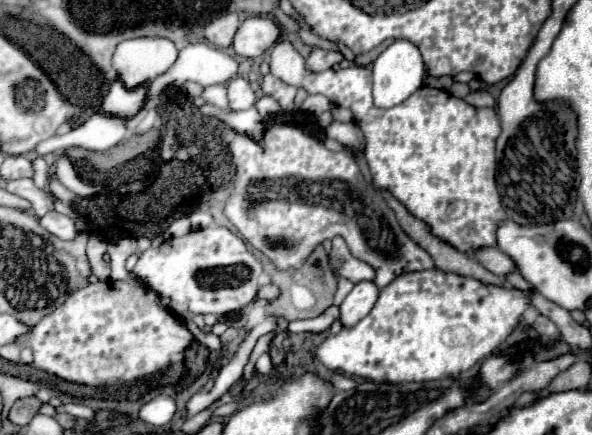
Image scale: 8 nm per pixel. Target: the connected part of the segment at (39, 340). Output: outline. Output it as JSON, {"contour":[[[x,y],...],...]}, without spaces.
{"contour":[[[104,281],[86,285],[74,291],[60,307],[38,321],[30,331],[28,343],[34,353],[34,367],[66,381],[84,385],[118,385],[142,379],[152,373],[164,371],[172,359],[194,341],[190,331],[144,287],[132,285],[130,281]]]}

